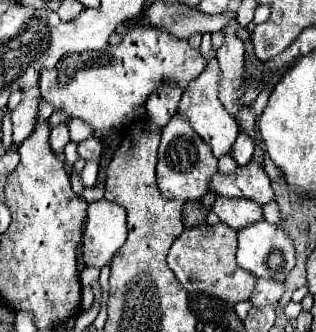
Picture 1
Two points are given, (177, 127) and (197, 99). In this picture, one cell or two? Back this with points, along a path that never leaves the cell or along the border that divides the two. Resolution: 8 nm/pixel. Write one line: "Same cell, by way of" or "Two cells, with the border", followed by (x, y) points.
Two cells, with the border (178, 114), (181, 114), (190, 121), (197, 135), (209, 145), (213, 155), (218, 157)

